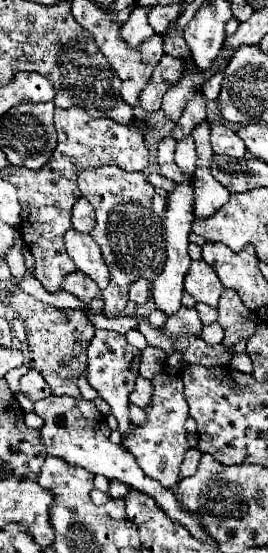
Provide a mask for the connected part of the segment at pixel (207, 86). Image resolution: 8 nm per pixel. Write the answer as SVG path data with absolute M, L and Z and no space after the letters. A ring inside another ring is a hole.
M220 67L220 71L216 71L216 75L212 75L212 79L208 79L208 83L204 83L202 87L202 93L206 99L214 101L220 93L220 83L222 83L222 77L224 77L224 67Z

